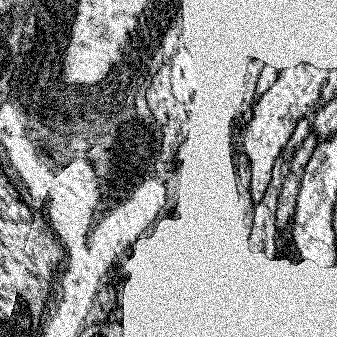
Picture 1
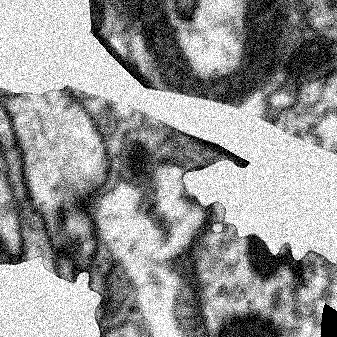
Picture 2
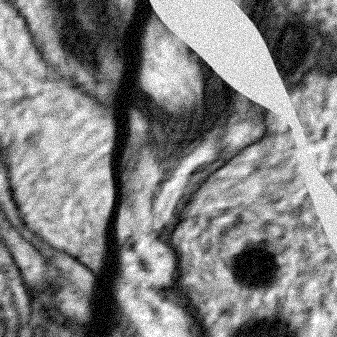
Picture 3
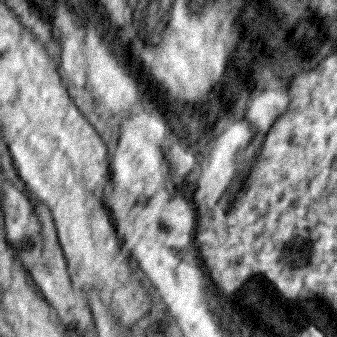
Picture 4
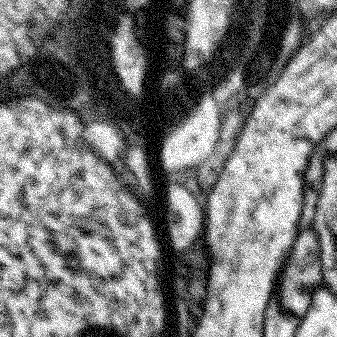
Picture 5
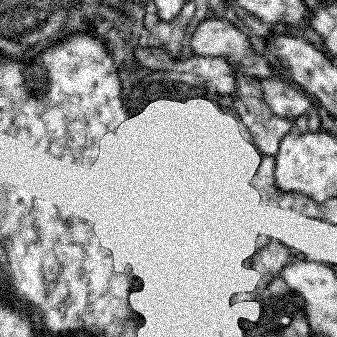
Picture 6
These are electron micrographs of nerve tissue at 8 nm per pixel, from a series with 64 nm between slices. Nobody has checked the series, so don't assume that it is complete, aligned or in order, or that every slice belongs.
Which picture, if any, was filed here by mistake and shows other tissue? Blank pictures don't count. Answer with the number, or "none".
6

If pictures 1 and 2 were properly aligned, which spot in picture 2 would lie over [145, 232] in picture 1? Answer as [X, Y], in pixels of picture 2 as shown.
[100, 239]

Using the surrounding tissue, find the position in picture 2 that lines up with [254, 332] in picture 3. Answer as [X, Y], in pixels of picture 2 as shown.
[248, 323]

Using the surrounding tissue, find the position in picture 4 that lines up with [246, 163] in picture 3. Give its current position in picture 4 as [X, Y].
[281, 138]

